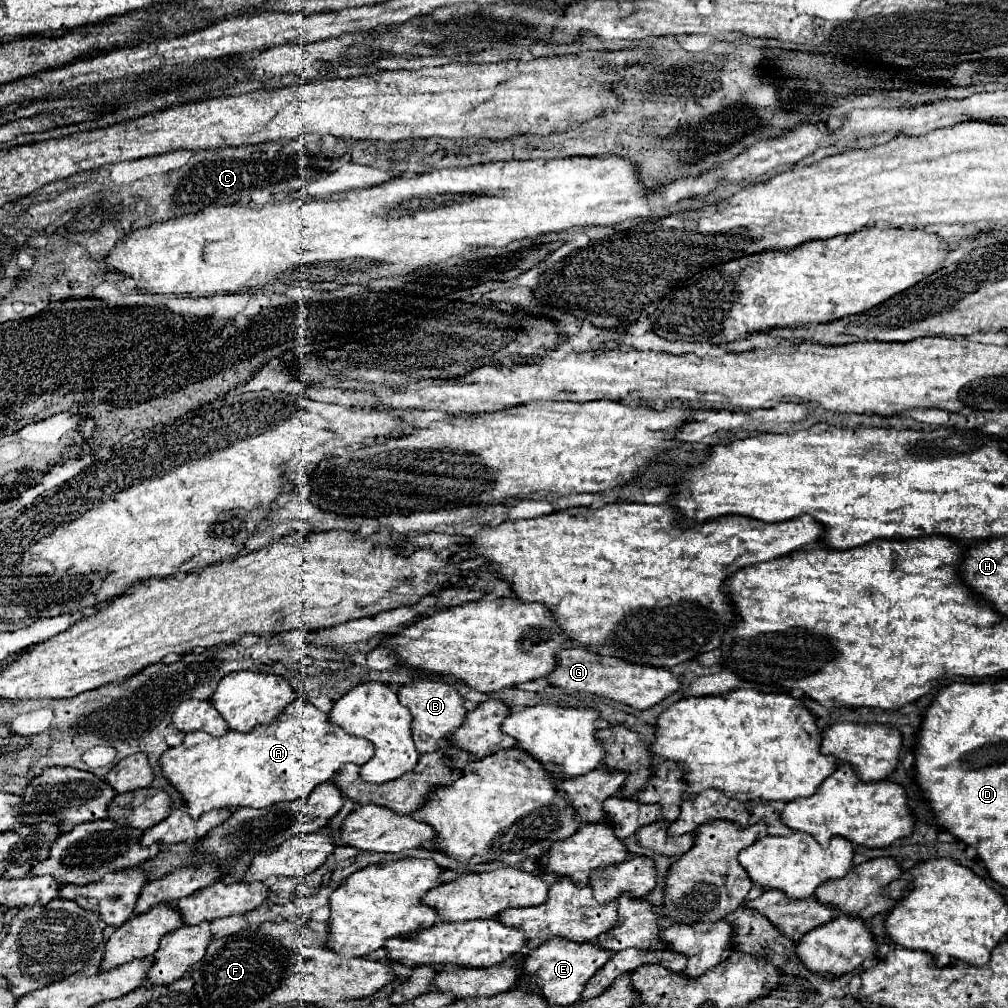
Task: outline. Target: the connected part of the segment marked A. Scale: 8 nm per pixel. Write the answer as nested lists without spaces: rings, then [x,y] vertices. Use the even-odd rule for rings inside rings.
[[[297,699],[293,701],[291,705],[287,705],[287,709],[269,725],[259,725],[255,727],[255,731],[251,733],[237,733],[237,731],[227,731],[223,737],[211,737],[209,733],[203,733],[203,731],[195,731],[195,733],[187,733],[183,743],[177,745],[177,747],[169,747],[169,751],[165,751],[161,757],[159,757],[159,765],[161,765],[161,771],[163,771],[163,777],[179,791],[185,807],[187,807],[187,813],[197,819],[201,813],[207,813],[207,811],[213,811],[213,809],[233,809],[233,807],[271,807],[275,803],[281,803],[281,801],[295,801],[295,799],[301,799],[301,797],[307,797],[319,783],[325,783],[329,781],[335,771],[339,771],[341,765],[345,763],[355,763],[355,765],[363,765],[367,763],[367,759],[371,759],[373,755],[373,745],[367,741],[367,739],[361,739],[361,737],[353,737],[353,735],[347,735],[343,733],[341,729],[335,729],[329,721],[327,721],[327,715],[321,713],[315,705],[311,705],[309,701],[305,699]]]

